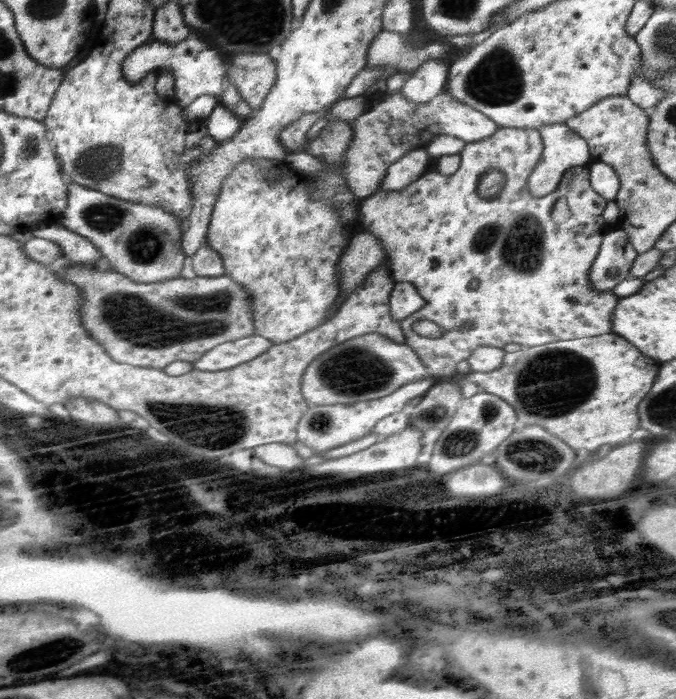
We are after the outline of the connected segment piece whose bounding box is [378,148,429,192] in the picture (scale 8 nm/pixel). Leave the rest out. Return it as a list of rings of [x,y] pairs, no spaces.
[[[423,148],[409,150],[386,169],[379,191],[400,190],[416,182],[425,172],[429,156]]]

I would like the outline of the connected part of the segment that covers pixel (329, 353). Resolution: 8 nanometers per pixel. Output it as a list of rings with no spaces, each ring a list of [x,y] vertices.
[[[378,333],[362,334],[329,348],[324,354],[320,354],[320,357],[312,360],[303,374],[301,393],[311,406],[356,404],[388,396],[405,384],[427,378],[428,369],[422,364],[420,357],[416,356],[416,351],[405,342],[399,343]]]

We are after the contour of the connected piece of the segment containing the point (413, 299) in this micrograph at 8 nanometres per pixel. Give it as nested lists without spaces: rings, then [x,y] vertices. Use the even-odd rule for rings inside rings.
[[[396,282],[389,298],[389,311],[391,317],[401,323],[407,316],[420,310],[424,303],[425,300],[412,283]]]

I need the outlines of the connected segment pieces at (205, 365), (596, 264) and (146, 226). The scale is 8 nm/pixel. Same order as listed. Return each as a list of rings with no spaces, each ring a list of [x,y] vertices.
[[[254,334],[236,341],[218,345],[193,362],[193,368],[204,372],[216,372],[234,368],[260,356],[273,345],[268,338]]]
[[[610,226],[588,271],[591,288],[597,292],[612,290],[627,278],[637,254],[621,227]]]
[[[68,181],[66,208],[57,223],[91,240],[117,273],[137,283],[150,284],[180,277],[185,254],[181,251],[184,220],[159,206],[130,202]]]

